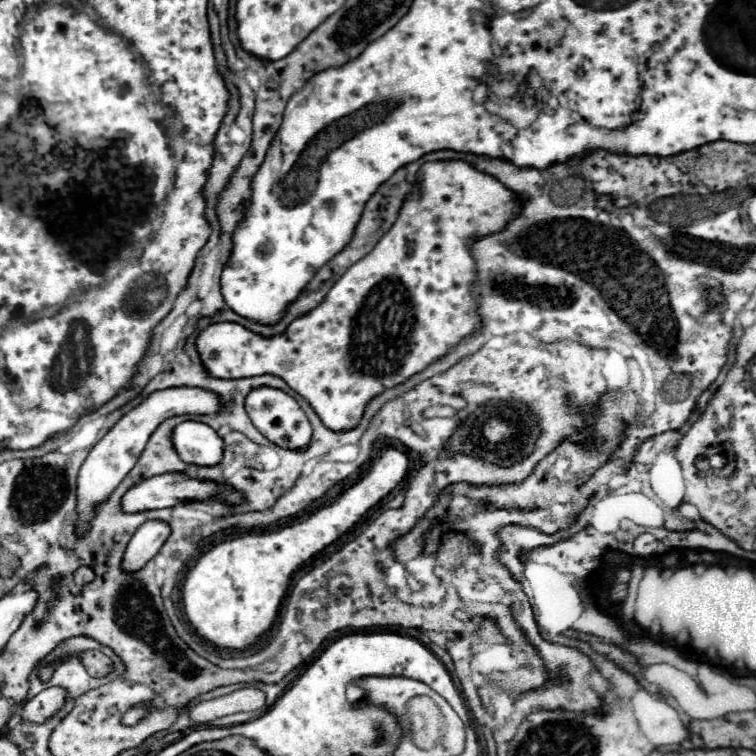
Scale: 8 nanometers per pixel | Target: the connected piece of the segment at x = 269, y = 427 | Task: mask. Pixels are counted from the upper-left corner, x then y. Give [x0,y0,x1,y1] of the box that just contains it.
[245,386,311,450]

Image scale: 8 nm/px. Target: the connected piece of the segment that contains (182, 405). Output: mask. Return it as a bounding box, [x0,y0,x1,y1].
[75,388,223,536]

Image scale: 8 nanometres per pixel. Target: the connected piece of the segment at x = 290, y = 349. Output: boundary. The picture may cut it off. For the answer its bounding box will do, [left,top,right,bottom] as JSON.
[197,160,519,432]

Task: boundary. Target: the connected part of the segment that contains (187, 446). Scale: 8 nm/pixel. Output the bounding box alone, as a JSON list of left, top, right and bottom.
[173,422,225,466]

